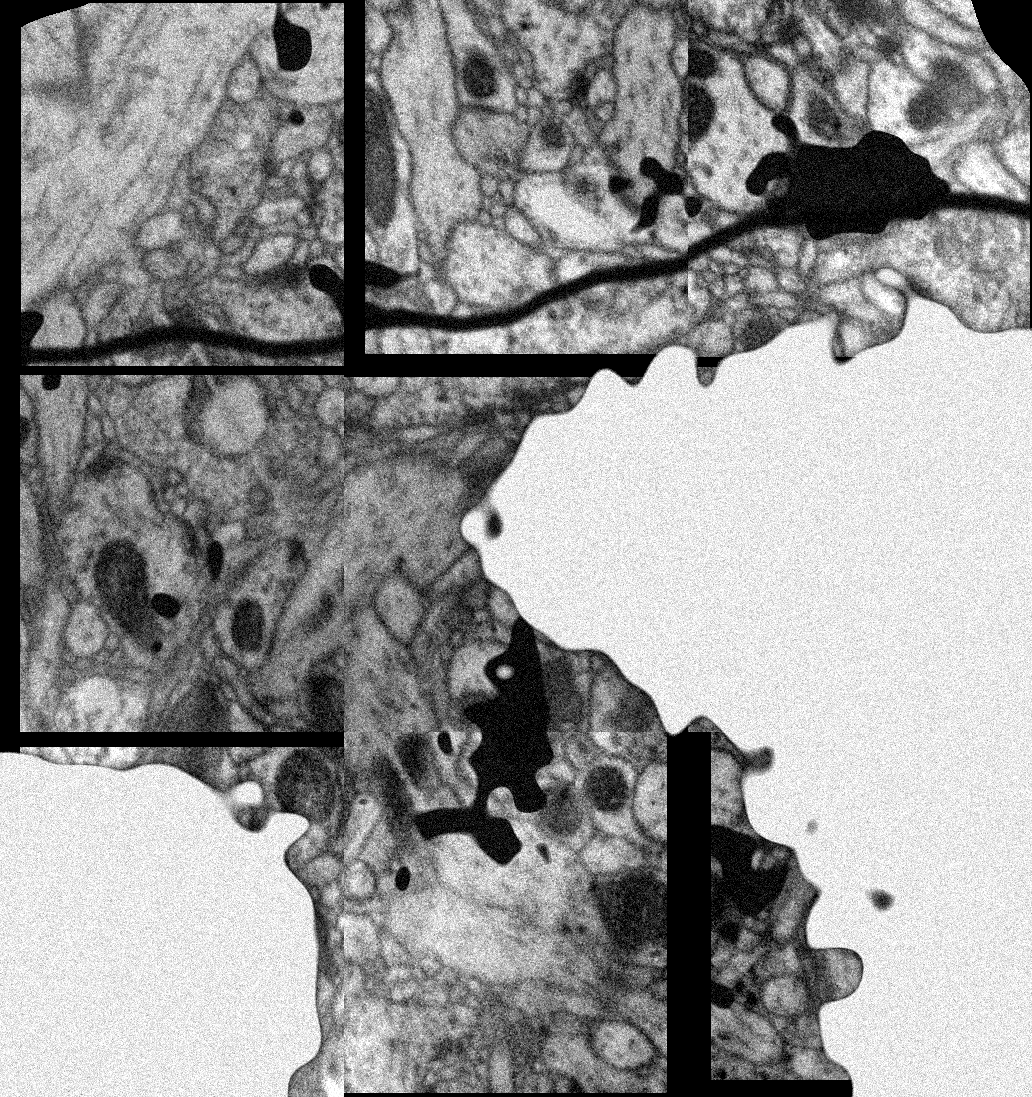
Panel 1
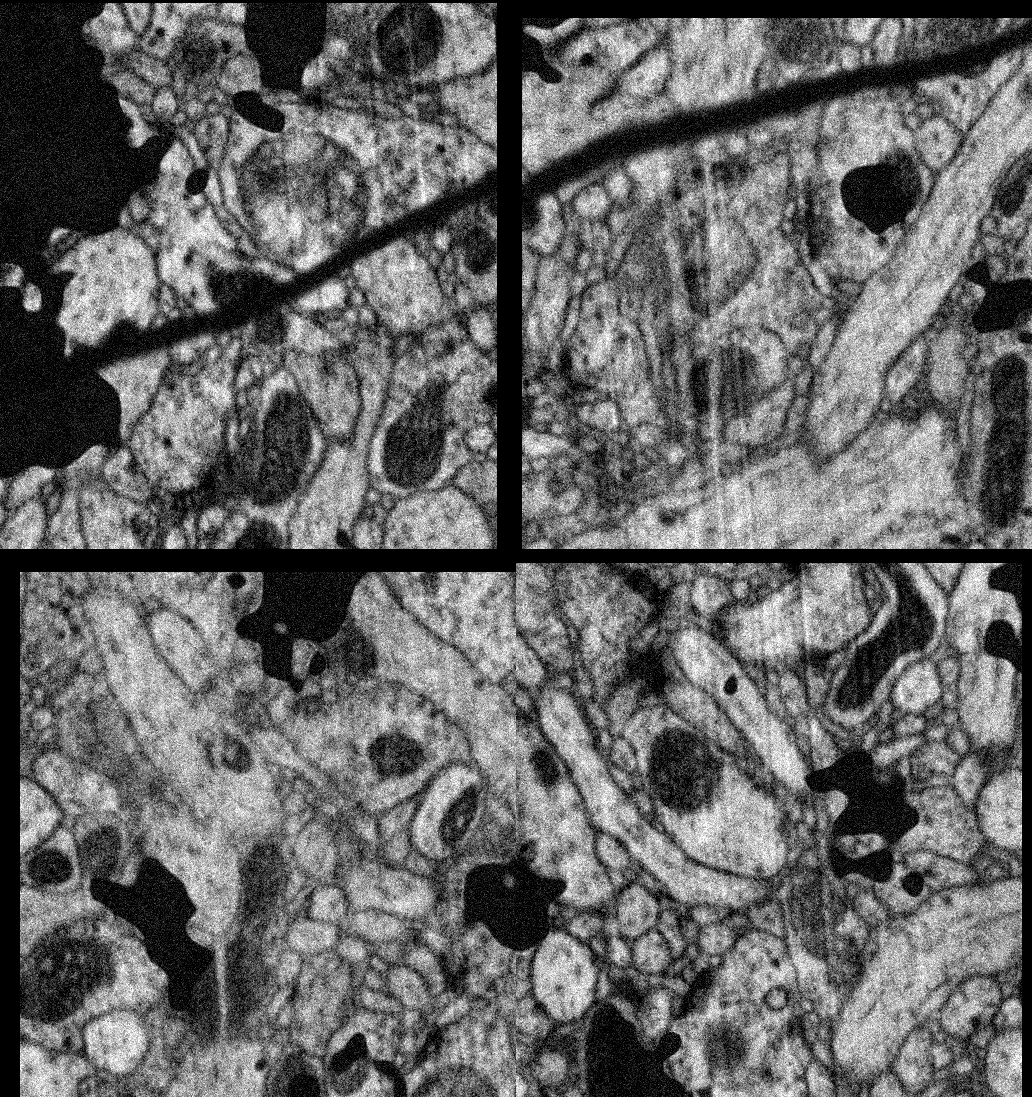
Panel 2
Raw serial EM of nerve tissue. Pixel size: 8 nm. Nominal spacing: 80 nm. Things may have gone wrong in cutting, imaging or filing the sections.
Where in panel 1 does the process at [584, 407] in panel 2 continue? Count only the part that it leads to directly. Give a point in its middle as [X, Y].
[273, 252]

